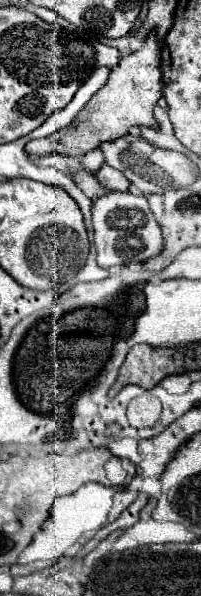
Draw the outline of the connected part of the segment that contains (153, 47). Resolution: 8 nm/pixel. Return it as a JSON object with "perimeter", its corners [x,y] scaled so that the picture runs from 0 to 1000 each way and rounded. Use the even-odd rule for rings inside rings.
{"perimeter":[[[766,60],[716,67],[716,77],[617,97],[597,97],[587,111],[547,117],[527,141],[448,164],[448,171],[388,188],[368,205],[328,215],[299,215],[259,228],[159,235],[129,242],[129,255],[159,262],[229,262],[229,258],[318,258],[318,262],[408,262],[438,252],[488,248],[517,235],[567,235],[627,228],[637,215],[657,211],[746,211],[786,215],[786,205],[756,191],[786,164],[806,161],[806,134],[796,134],[796,77]]]}

